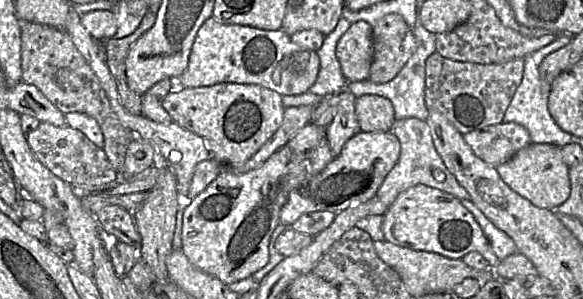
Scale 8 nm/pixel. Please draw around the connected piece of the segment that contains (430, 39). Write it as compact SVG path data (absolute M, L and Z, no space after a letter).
M418 16L412 32L418 41L417 49L391 81L386 83L374 83L370 80L348 82L347 90L352 92L355 97L372 94L390 100L395 110L396 119L414 117L425 121L429 114L425 103L425 65L427 58L436 52L436 37L434 33L423 27Z

